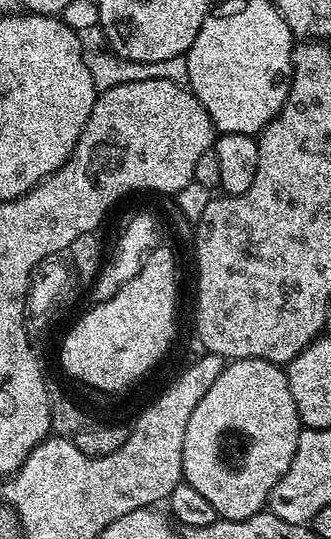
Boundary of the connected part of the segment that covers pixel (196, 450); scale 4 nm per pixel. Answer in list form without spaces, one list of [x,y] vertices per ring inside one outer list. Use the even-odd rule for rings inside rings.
[[[263,359],[227,362],[212,389],[204,393],[200,405],[196,405],[196,409],[192,409],[192,417],[188,417],[182,446],[182,478],[212,504],[220,519],[247,519],[269,504],[276,481],[280,481],[280,477],[288,473],[288,465],[292,465],[298,435],[303,430],[296,401],[292,401],[292,393],[288,389],[285,370],[279,364]]]

